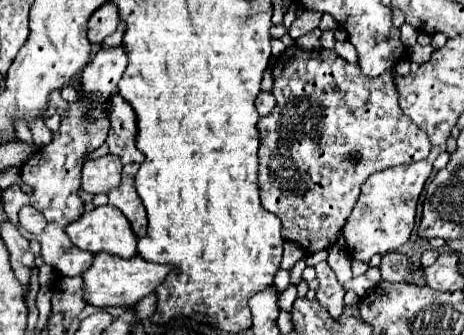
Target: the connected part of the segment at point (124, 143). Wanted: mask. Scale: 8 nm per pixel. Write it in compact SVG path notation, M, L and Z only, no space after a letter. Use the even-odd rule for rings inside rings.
M118 92L110 98L108 118L110 130L106 144L110 148L110 154L118 156L122 164L142 164L144 154L136 148L136 112L132 110L132 106L128 106L128 102L124 102L124 98L120 98Z

